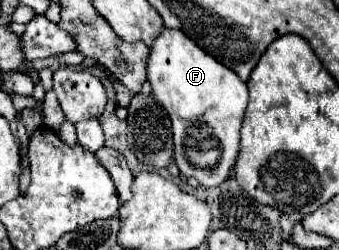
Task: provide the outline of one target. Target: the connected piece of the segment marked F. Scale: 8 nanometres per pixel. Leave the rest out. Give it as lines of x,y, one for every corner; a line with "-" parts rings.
164,29
164,33
156,37
148,57
148,79
152,83
156,101
160,101
170,115
174,131
174,163
178,165
180,173
184,177
198,179
202,187
218,187
228,179
240,153
240,127
248,105
246,83
240,81
240,77
236,77
236,73
232,73
228,67
204,53
178,29

